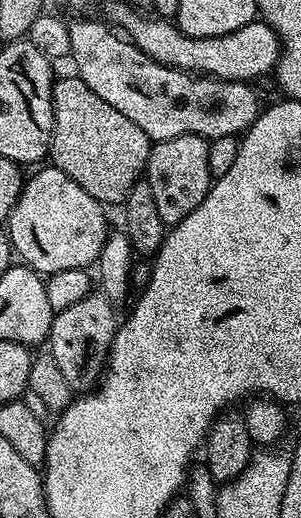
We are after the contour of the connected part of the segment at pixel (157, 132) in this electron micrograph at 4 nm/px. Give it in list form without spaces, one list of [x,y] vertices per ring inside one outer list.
[[[94,18],[83,19],[82,36],[72,40],[76,74],[94,94],[140,126],[152,142],[190,133],[209,140],[235,136],[245,133],[258,117],[260,103],[249,83],[166,67],[148,58],[129,39],[114,34],[107,23],[90,19]]]

